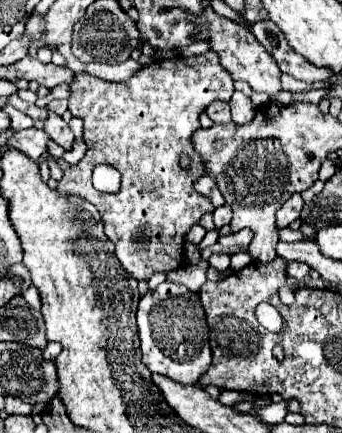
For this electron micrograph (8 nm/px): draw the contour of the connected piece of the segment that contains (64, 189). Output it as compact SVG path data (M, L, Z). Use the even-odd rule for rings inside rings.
M212 50L202 56L192 58L166 58L162 62L152 62L150 66L142 66L128 82L108 82L102 78L96 78L88 72L74 74L74 80L70 84L72 96L68 100L68 110L72 116L78 116L84 120L84 142L88 146L84 158L70 166L64 160L56 160L56 164L62 170L62 180L58 182L58 190L62 194L78 194L92 202L102 220L104 220L104 232L114 242L118 260L122 268L138 282L148 282L152 274L156 272L170 272L178 270L184 264L184 242L188 230L200 220L200 216L212 213L214 206L208 198L194 192L192 182L202 172L202 160L198 160L198 152L190 144L190 134L200 128L198 116L206 110L206 106L214 100L230 100L234 86L232 76L222 70L218 62L218 54ZM180 156L190 156L190 168L184 170L180 166ZM98 164L110 164L122 174L122 186L116 194L104 194L98 192L92 186L92 170Z

